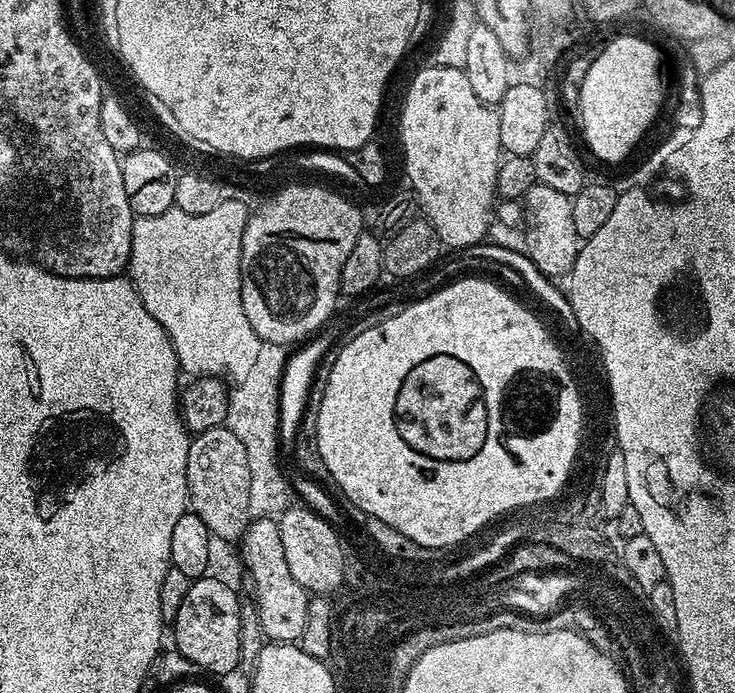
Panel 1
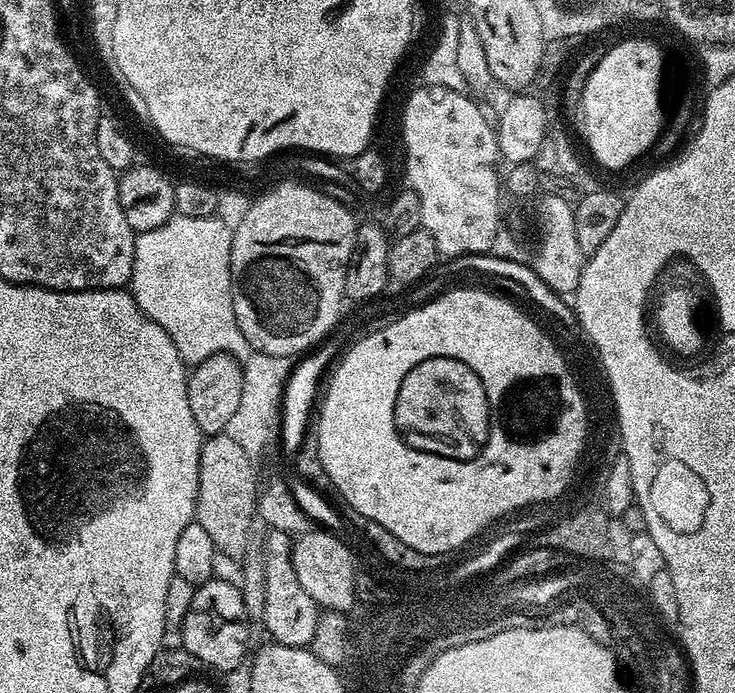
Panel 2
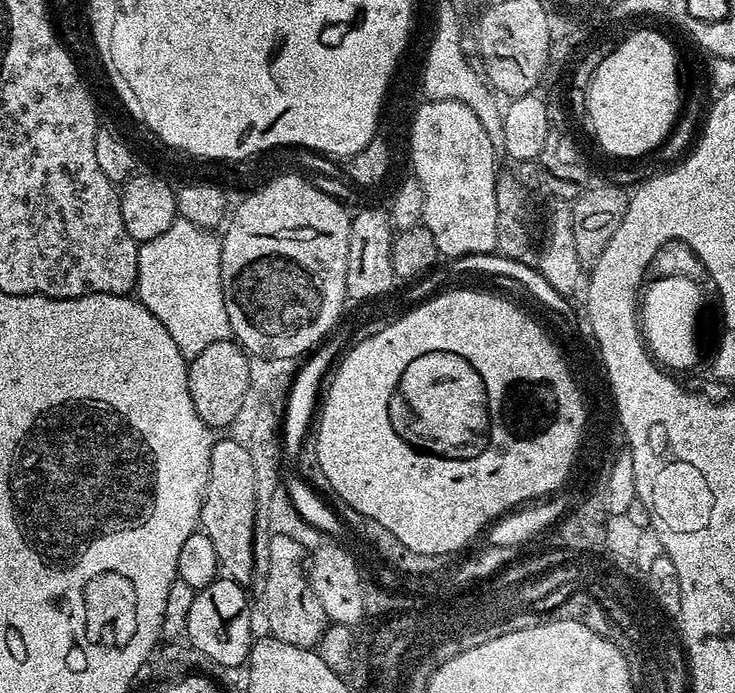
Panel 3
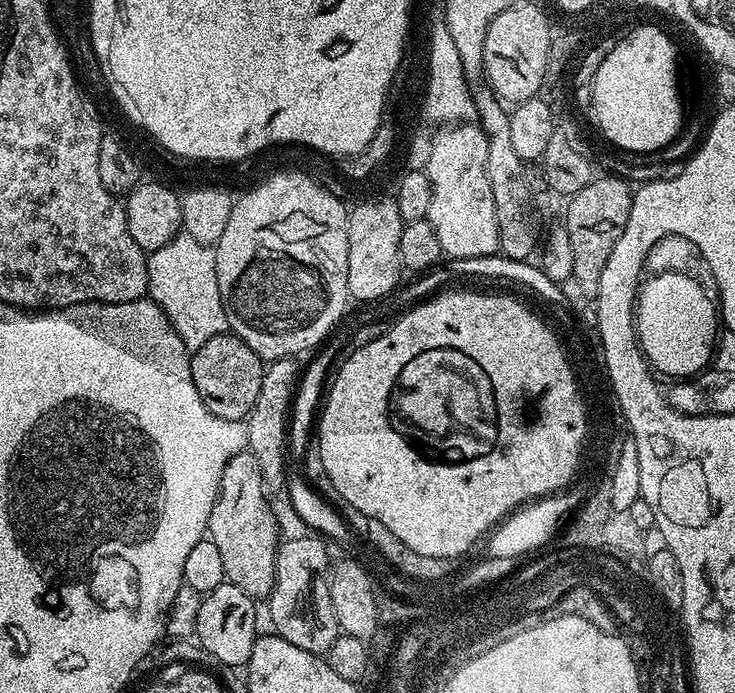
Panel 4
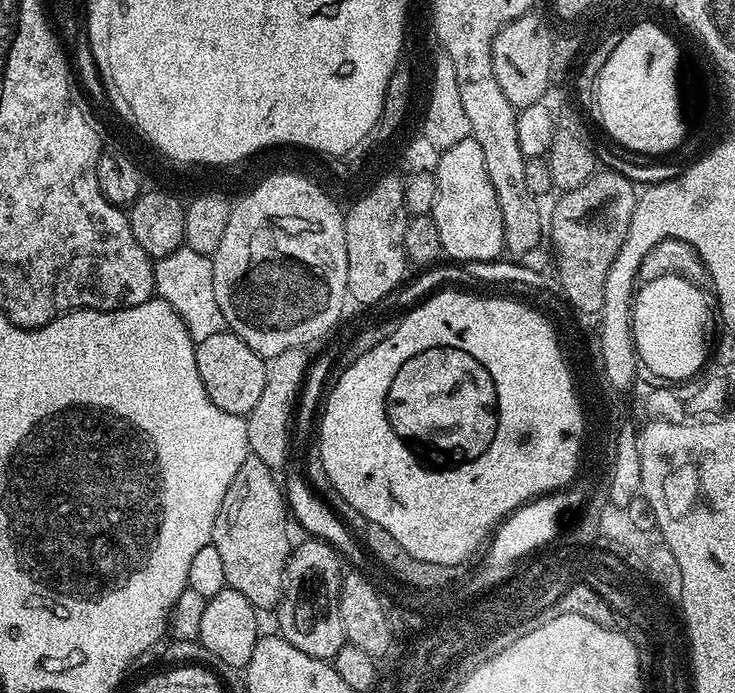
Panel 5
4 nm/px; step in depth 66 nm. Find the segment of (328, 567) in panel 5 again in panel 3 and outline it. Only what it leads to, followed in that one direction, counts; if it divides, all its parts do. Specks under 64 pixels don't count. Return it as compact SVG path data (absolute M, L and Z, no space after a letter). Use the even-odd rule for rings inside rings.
M273 535L268 544L268 573L264 576L264 612L268 615L267 631L282 642L290 642L290 646L315 649L329 626L326 610L322 610L322 602L313 590L306 571L306 550L291 538Z

